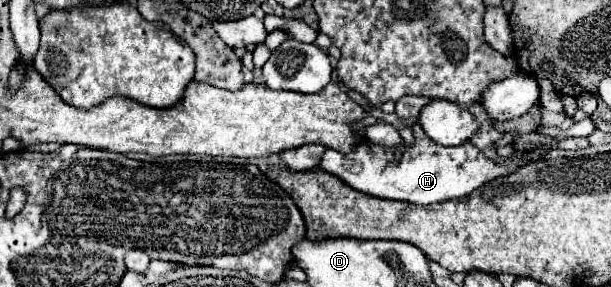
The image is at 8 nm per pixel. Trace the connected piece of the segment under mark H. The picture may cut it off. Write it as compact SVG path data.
M414 125L412 131L414 131L416 141L412 147L406 147L398 163L394 161L392 149L374 145L370 141L362 141L362 145L358 145L354 151L346 155L334 149L326 149L324 157L318 163L318 169L332 173L334 177L342 179L346 185L350 185L352 189L360 193L380 197L380 199L398 199L398 201L408 201L416 205L426 205L426 203L438 203L438 201L448 201L448 199L460 199L472 193L474 189L478 189L480 185L484 185L486 181L512 173L514 169L524 165L526 155L530 155L532 159L538 159L548 151L548 149L514 151L512 157L516 163L498 165L496 161L484 157L484 153L476 149L470 141L456 145L456 147L444 147L444 145L430 141L422 125Z

